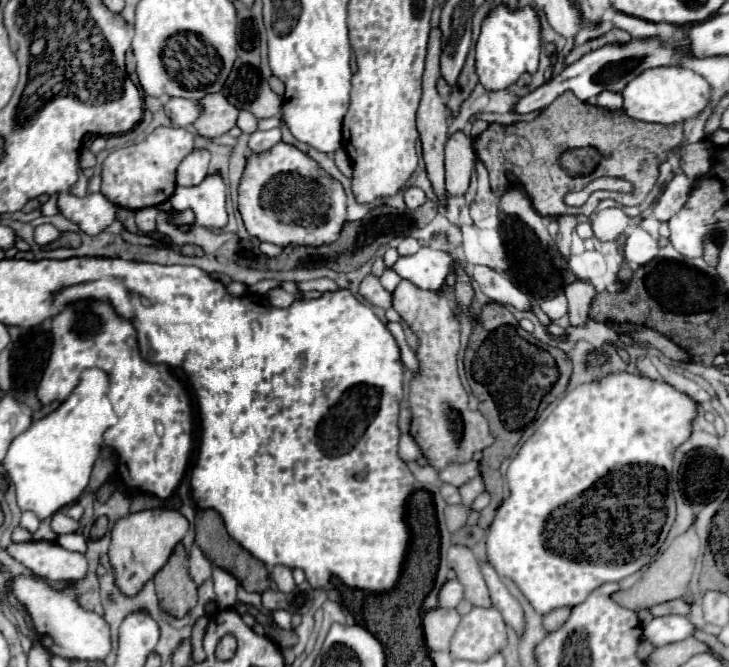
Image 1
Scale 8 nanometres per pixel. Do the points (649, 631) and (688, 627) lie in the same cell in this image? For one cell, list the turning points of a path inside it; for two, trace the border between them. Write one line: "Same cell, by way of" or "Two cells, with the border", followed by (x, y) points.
Same cell, by way of (680, 629)

